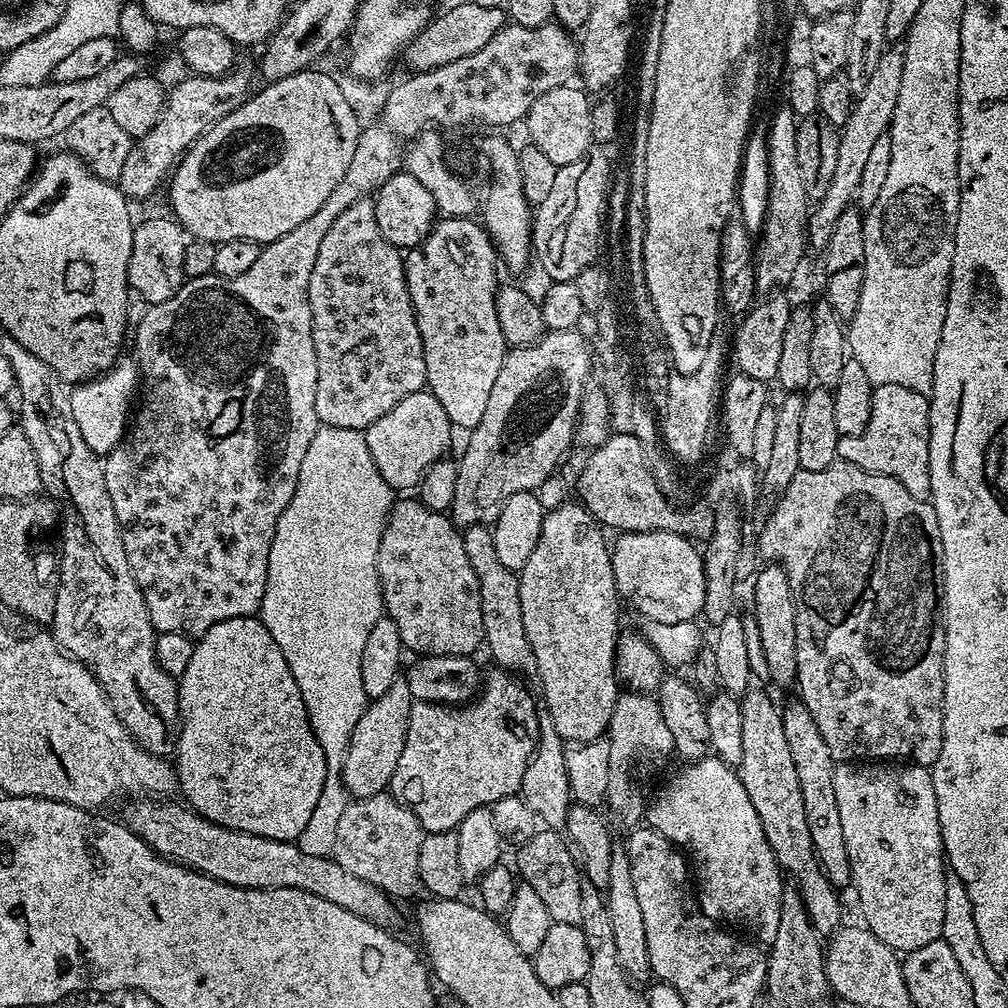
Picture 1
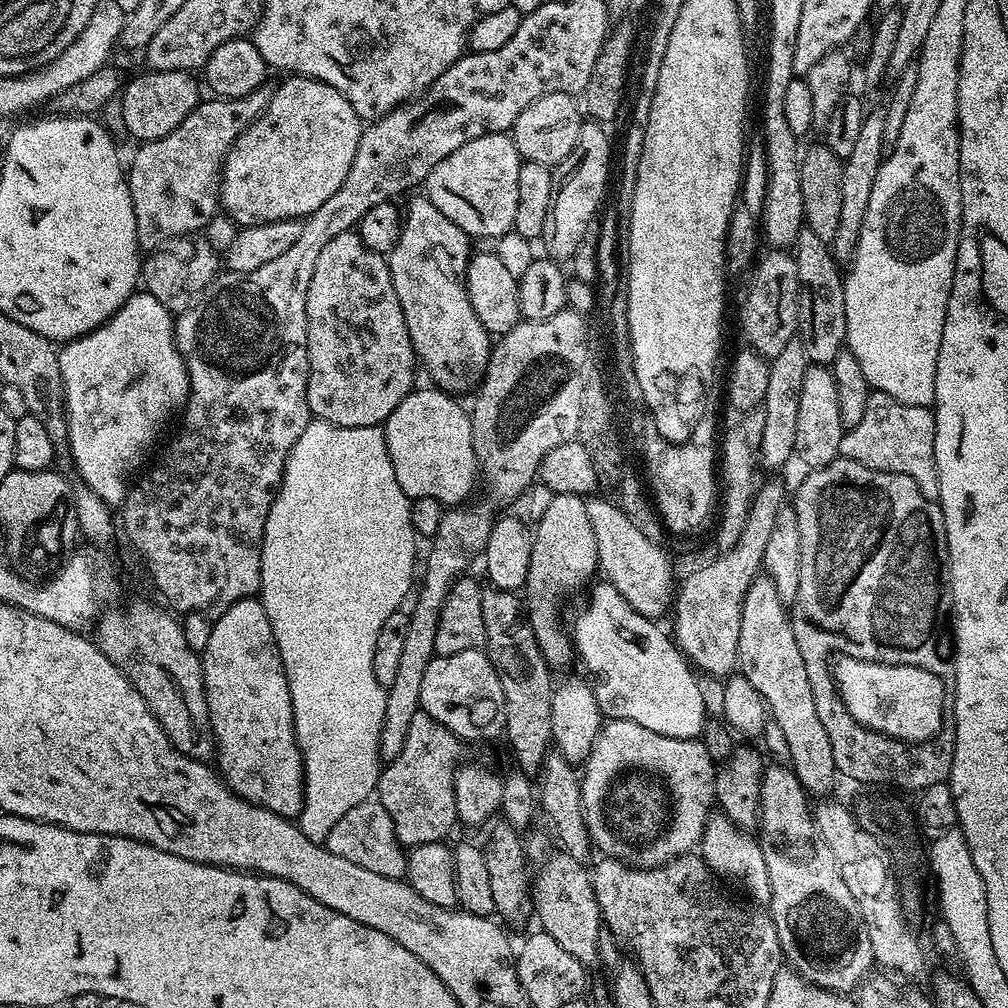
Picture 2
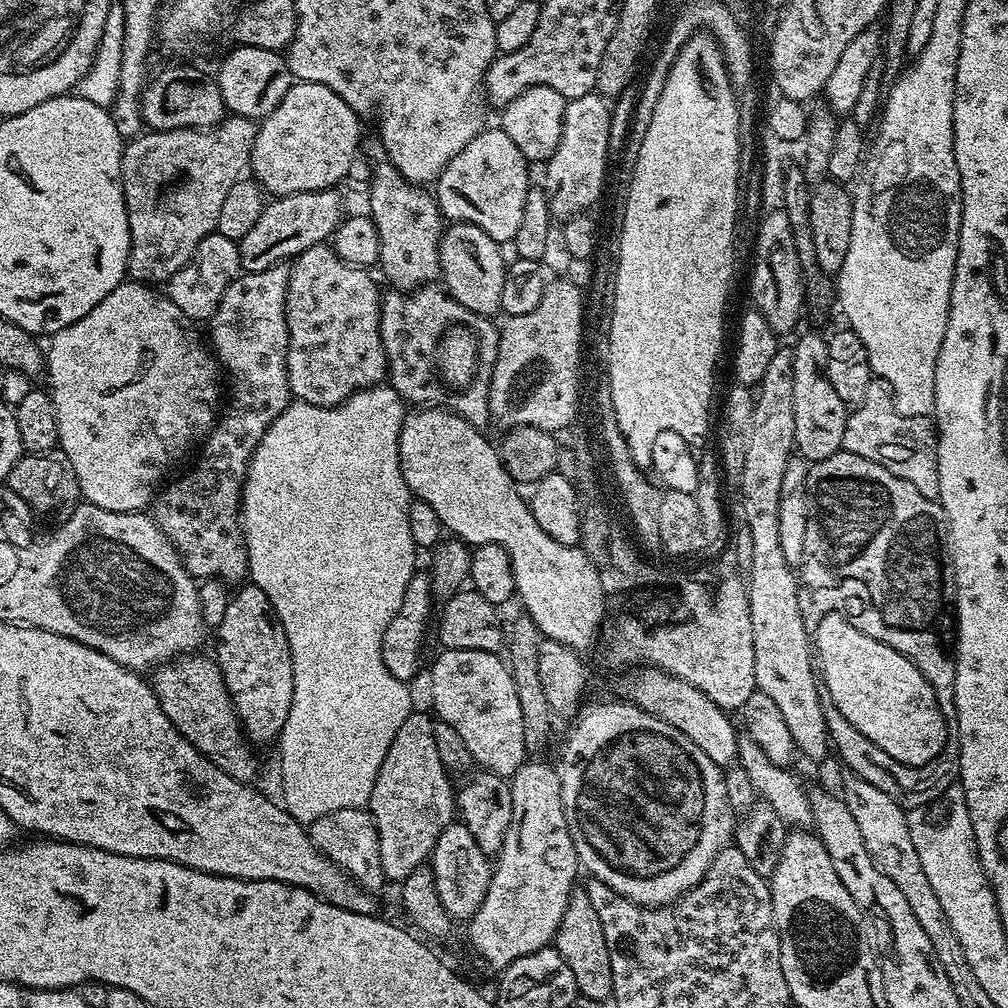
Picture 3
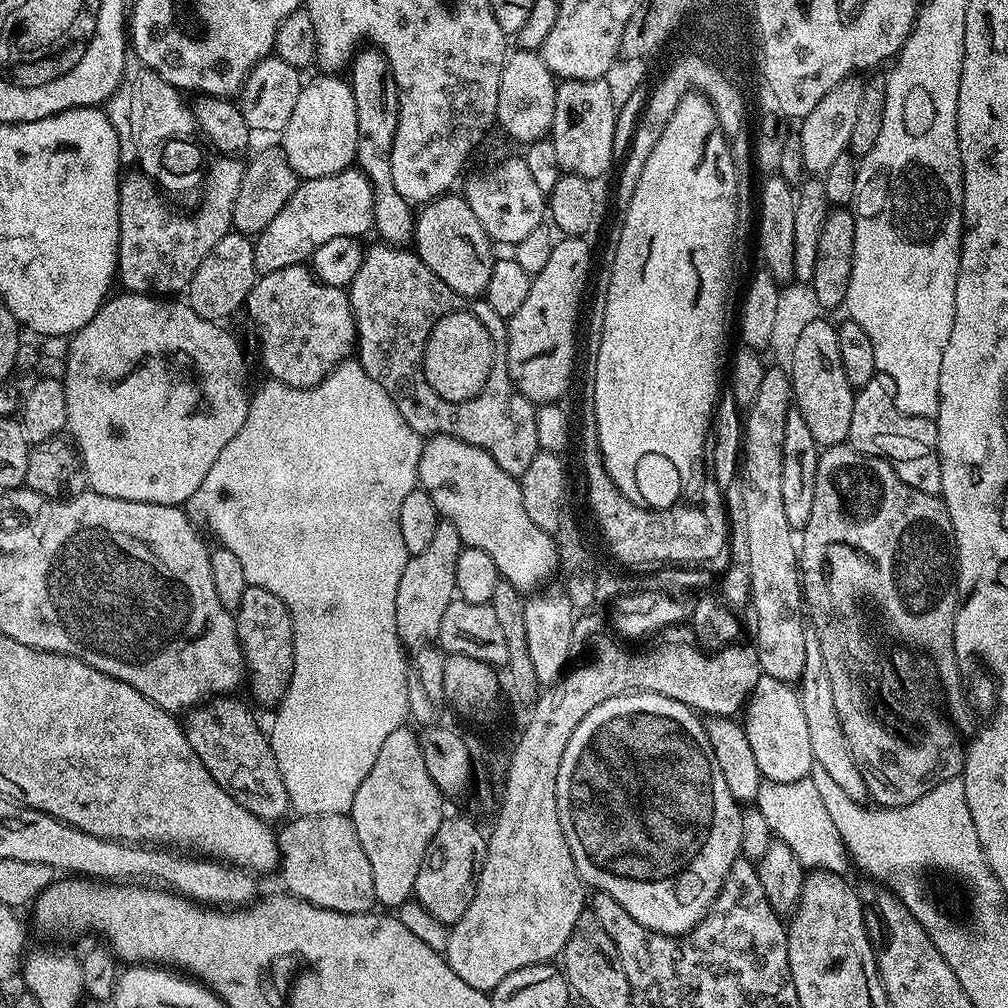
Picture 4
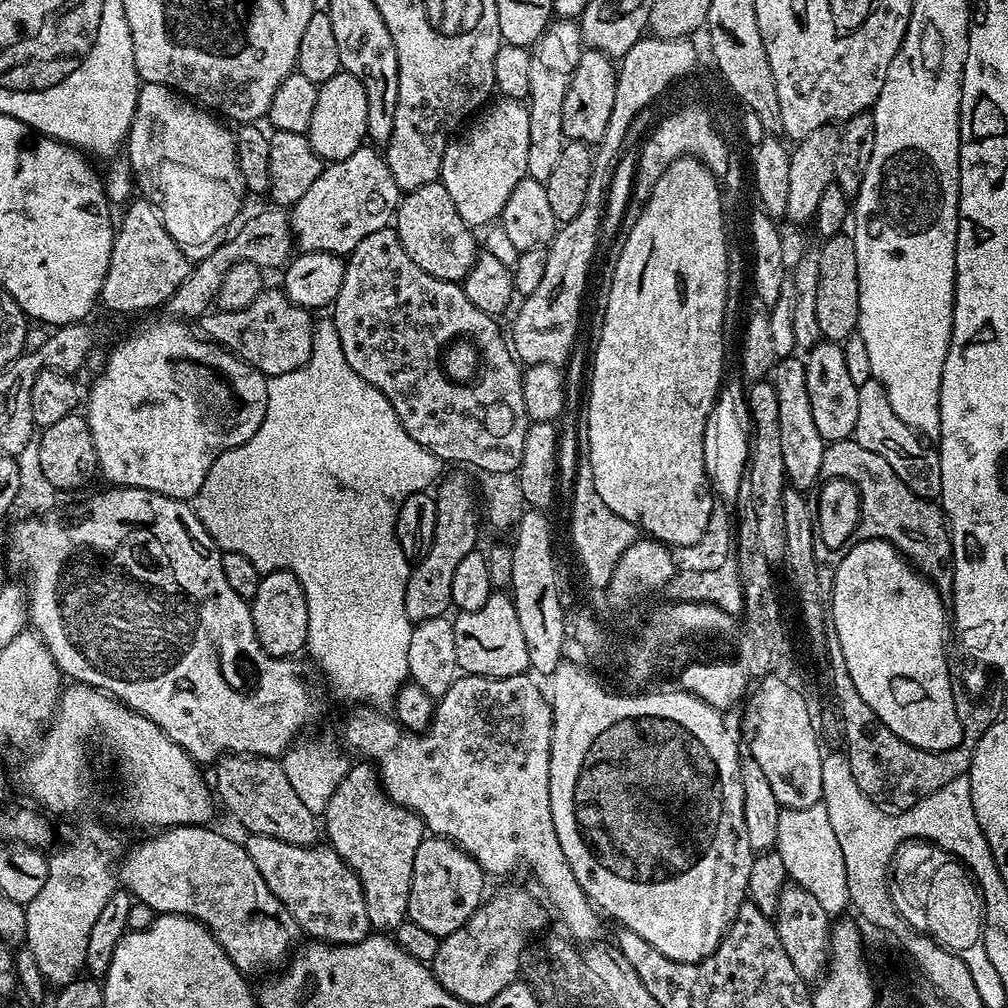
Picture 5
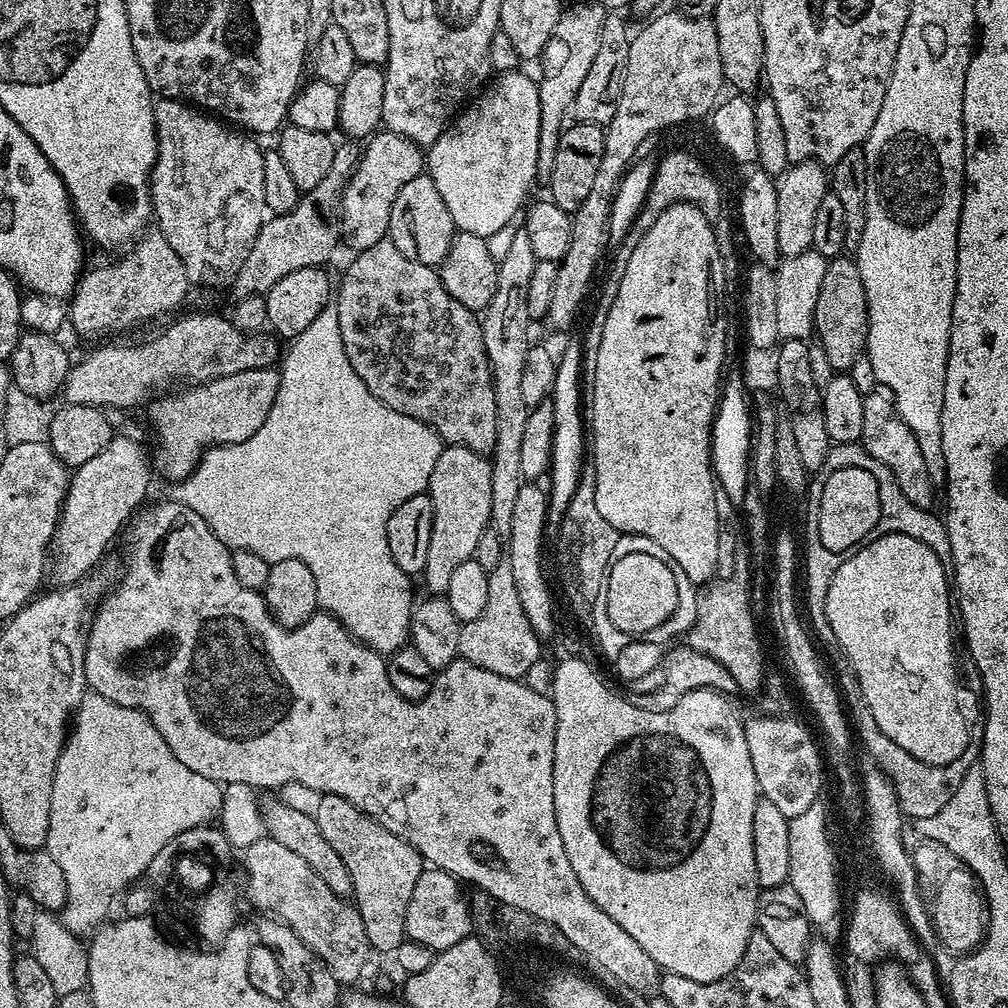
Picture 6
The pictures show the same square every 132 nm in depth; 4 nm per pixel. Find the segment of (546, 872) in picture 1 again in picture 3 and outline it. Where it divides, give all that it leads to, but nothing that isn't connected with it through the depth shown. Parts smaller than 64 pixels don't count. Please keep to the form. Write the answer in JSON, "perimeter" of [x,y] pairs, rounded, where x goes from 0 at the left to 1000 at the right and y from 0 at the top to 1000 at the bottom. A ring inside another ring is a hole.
{"perimeter":[[[568,880],[552,928],[550,939],[558,946],[562,958],[569,962],[572,985],[583,992],[604,991],[607,988],[605,942],[601,942],[601,927],[597,927],[593,907],[589,904],[589,899],[585,896],[583,886],[578,880]]]}

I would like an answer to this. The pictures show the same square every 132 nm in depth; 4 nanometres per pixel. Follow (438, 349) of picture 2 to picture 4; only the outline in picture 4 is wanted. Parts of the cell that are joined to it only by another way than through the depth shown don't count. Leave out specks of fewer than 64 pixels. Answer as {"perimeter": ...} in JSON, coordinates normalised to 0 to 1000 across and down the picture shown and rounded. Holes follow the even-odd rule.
{"perimeter":[[[376,50],[358,51],[347,63],[347,82],[351,93],[351,105],[355,109],[355,145],[352,162],[369,183],[373,216],[371,230],[378,239],[390,244],[405,244],[410,241],[413,229],[413,214],[410,203],[405,201],[391,185],[389,176],[389,138],[395,129],[395,85],[391,81],[389,67],[381,53]],[[361,52],[361,53],[360,53]],[[393,221],[393,230],[388,222]]]}

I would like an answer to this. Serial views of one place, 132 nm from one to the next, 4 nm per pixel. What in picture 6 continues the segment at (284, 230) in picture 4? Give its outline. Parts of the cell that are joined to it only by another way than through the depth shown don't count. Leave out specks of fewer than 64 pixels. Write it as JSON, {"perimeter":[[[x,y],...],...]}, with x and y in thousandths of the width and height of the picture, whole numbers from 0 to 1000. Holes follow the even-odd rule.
{"perimeter":[[[384,129],[374,130],[364,136],[357,160],[350,167],[349,175],[339,191],[337,228],[340,241],[358,250],[371,244],[371,240],[382,237],[387,220],[387,204],[391,204],[395,188],[399,188],[407,177],[418,174],[422,167],[422,152],[411,141]]]}

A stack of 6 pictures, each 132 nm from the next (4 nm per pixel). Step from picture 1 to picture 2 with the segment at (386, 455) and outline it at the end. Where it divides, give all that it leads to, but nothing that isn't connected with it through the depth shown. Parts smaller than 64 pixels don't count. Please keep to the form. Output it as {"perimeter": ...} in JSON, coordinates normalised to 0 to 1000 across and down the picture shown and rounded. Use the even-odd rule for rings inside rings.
{"perimeter":[[[432,383],[424,384],[406,389],[381,418],[383,446],[391,462],[391,474],[395,474],[395,482],[406,496],[431,494],[441,502],[456,502],[474,480],[468,414],[451,392]]]}

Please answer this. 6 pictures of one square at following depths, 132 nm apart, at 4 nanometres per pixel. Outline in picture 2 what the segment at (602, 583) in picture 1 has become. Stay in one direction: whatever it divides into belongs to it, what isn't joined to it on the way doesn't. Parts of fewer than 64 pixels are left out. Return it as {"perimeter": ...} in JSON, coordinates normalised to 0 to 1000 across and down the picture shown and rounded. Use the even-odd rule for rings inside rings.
{"perimeter":[[[565,490],[549,491],[542,510],[531,517],[526,550],[526,565],[522,588],[522,610],[528,618],[534,641],[540,655],[549,664],[555,665],[569,655],[569,640],[566,630],[556,624],[556,598],[560,591],[571,587],[579,578],[582,580],[595,563],[593,539],[590,537],[589,524],[579,501],[580,493]]]}

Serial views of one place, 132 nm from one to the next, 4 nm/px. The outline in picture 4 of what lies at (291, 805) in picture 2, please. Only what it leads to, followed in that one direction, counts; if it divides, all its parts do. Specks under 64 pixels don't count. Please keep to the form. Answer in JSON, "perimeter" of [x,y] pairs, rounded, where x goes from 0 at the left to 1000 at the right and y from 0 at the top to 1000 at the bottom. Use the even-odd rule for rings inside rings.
{"perimeter":[[[247,582],[240,589],[240,597],[232,608],[234,631],[238,634],[238,644],[242,650],[244,679],[250,682],[258,698],[277,699],[290,676],[292,665],[292,633],[290,614],[284,601],[268,585]]]}

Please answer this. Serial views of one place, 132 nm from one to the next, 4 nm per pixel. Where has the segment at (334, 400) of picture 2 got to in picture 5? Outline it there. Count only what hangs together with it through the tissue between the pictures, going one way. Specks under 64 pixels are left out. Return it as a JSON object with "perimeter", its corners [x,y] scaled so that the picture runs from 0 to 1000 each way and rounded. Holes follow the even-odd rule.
{"perimeter":[[[263,285],[261,290],[244,304],[235,310],[207,309],[198,314],[196,325],[205,336],[212,341],[217,341],[226,349],[231,349],[237,357],[242,357],[248,363],[252,363],[263,373],[275,373],[276,371],[288,371],[288,367],[296,367],[308,355],[310,350],[310,326],[312,313],[307,307],[290,302],[277,285]]]}

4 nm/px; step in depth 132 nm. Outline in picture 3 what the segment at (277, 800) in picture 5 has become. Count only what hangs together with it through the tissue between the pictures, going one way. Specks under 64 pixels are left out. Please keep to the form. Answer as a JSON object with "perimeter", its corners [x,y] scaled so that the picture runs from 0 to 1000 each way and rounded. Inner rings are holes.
{"perimeter":[[[180,649],[174,655],[158,660],[149,671],[151,684],[155,687],[155,691],[165,708],[165,712],[169,712],[169,716],[173,716],[175,723],[198,745],[199,750],[203,750],[208,756],[212,756],[212,760],[216,760],[216,764],[228,768],[230,774],[234,774],[238,778],[249,779],[250,773],[254,770],[254,750],[250,747],[252,745],[251,739],[244,736],[238,716],[234,713],[234,702],[224,685],[220,665],[215,661],[209,650],[198,650]]]}

